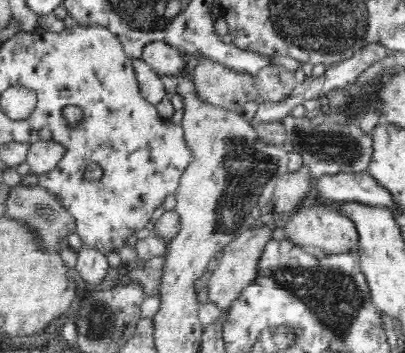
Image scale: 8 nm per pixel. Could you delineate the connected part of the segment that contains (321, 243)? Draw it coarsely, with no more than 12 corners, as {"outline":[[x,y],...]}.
{"outline":[[306,204],[283,227],[287,239],[327,254],[358,250],[355,220]]}

